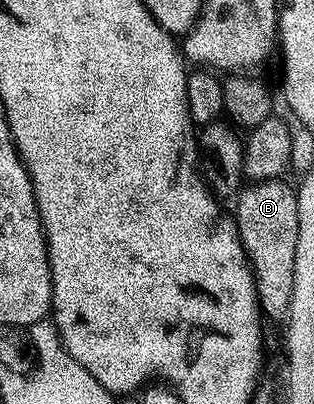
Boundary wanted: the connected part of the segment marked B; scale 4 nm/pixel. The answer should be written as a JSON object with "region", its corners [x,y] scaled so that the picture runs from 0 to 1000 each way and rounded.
{"region":[[[908,443],[809,446],[758,465],[752,498],[755,579],[768,584],[768,609],[780,616],[806,691],[818,698],[818,752],[847,787],[917,787],[949,562],[946,480],[936,460],[920,460]]]}

